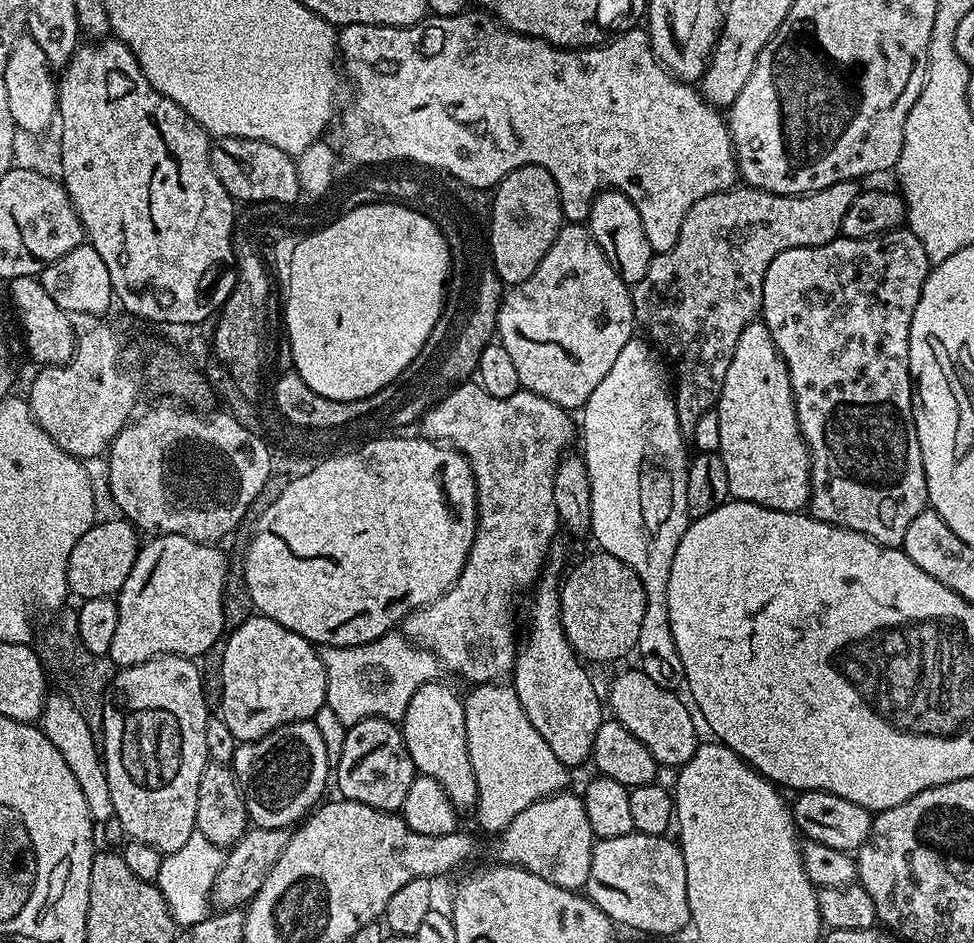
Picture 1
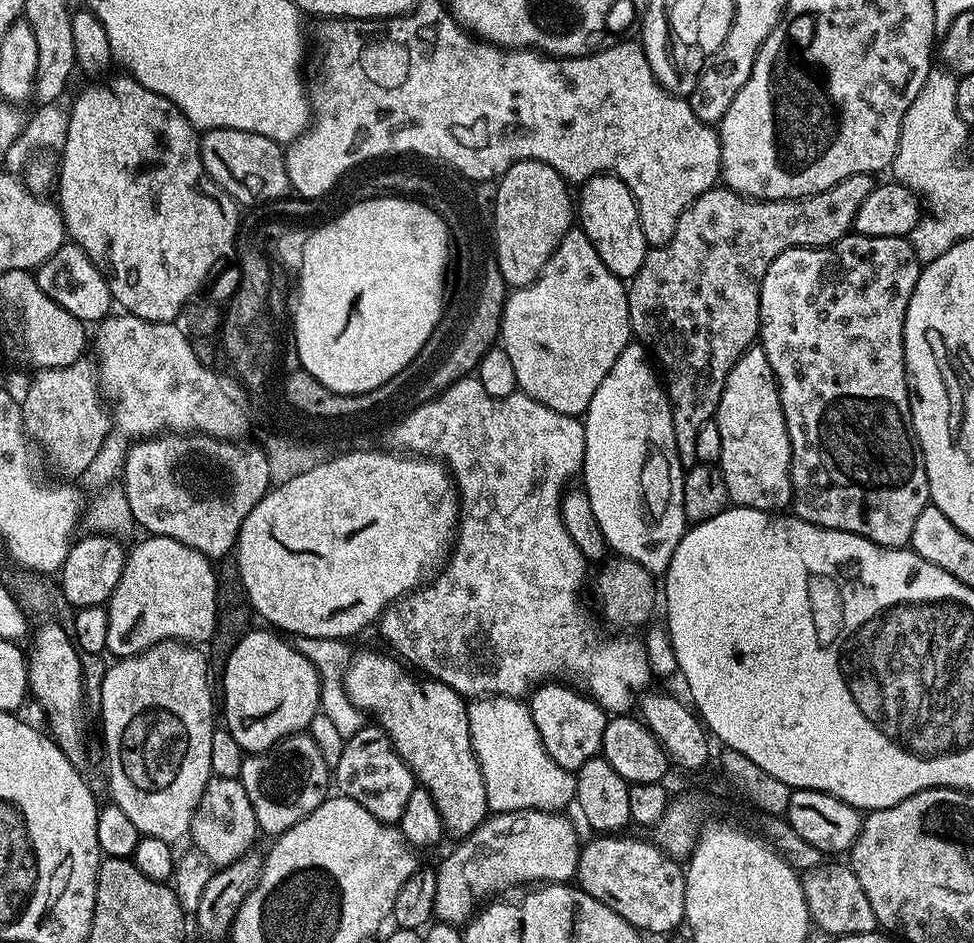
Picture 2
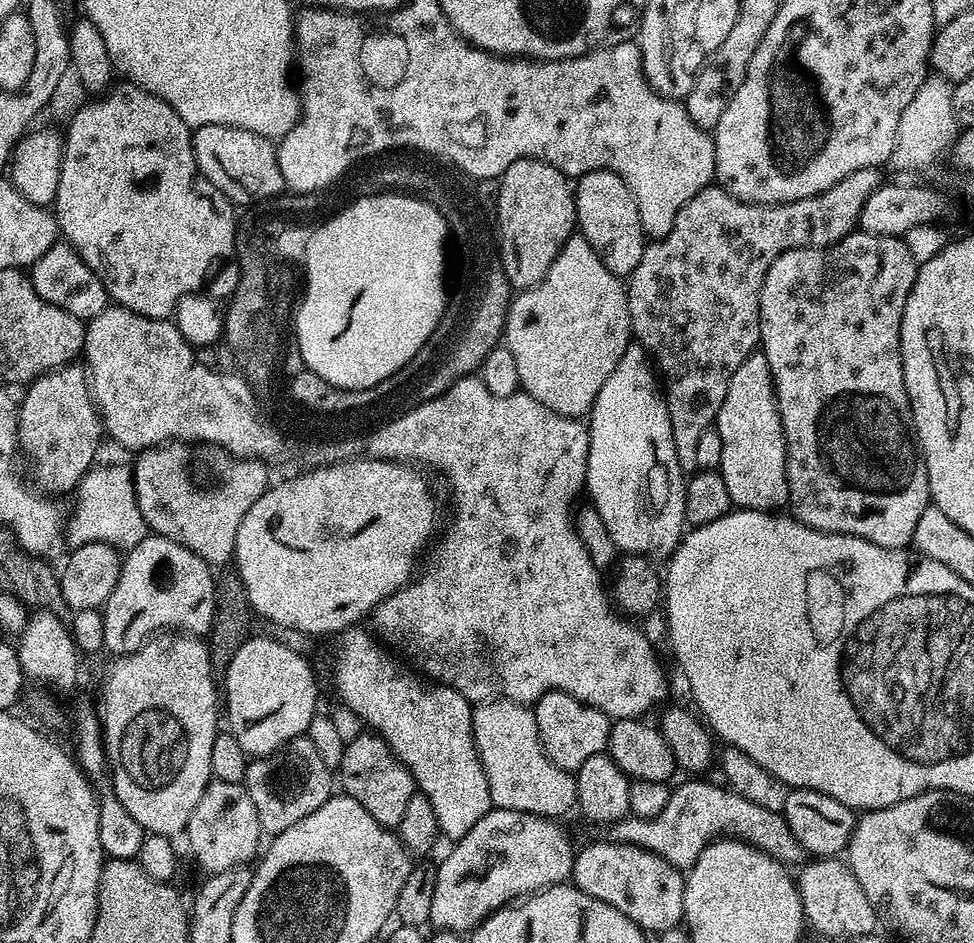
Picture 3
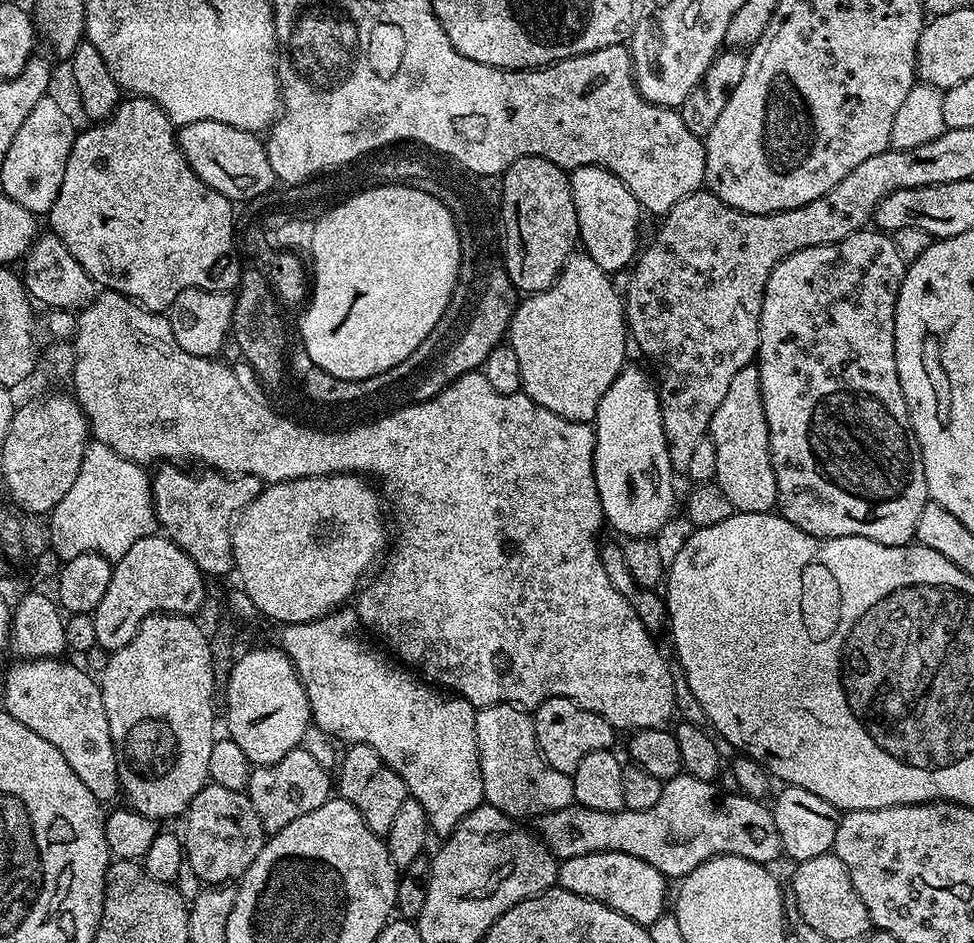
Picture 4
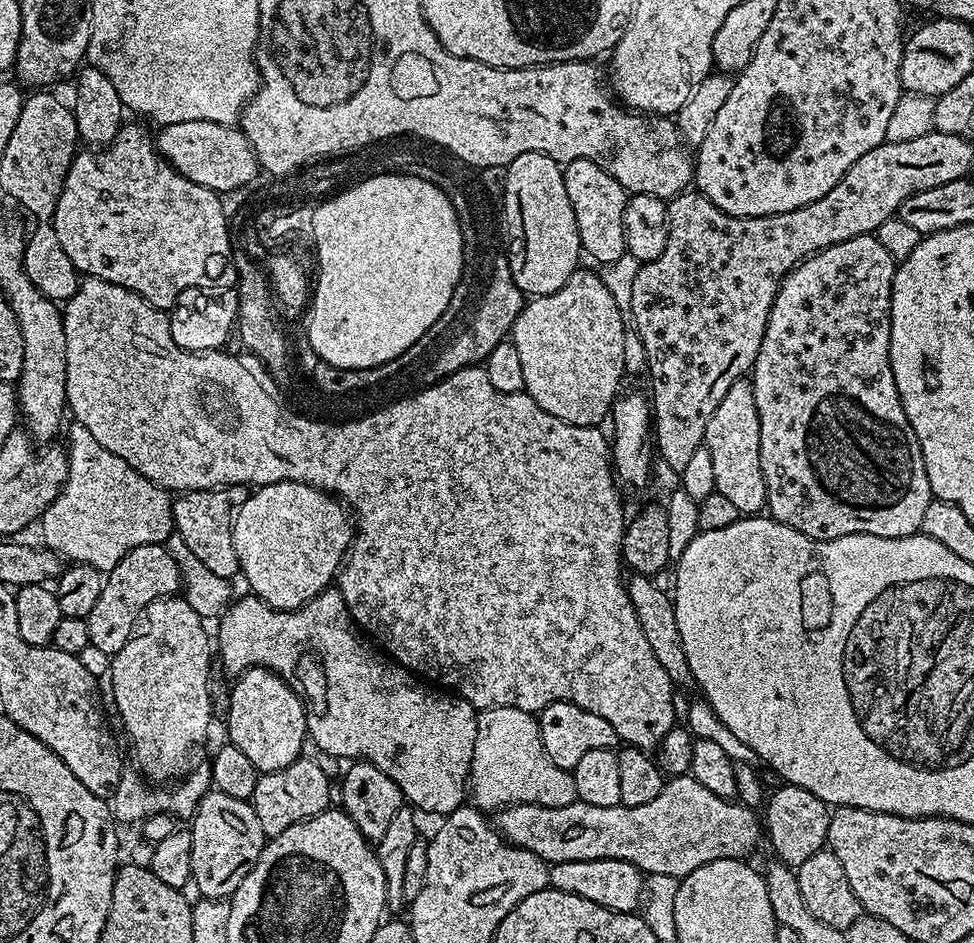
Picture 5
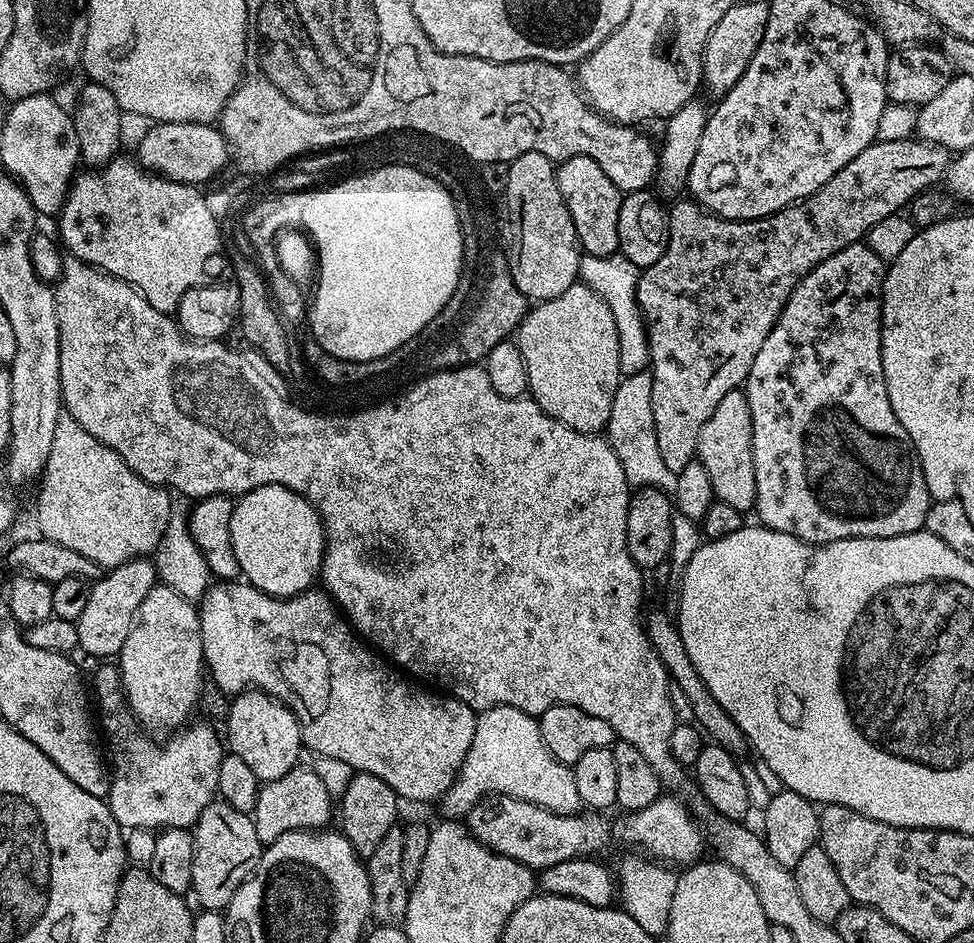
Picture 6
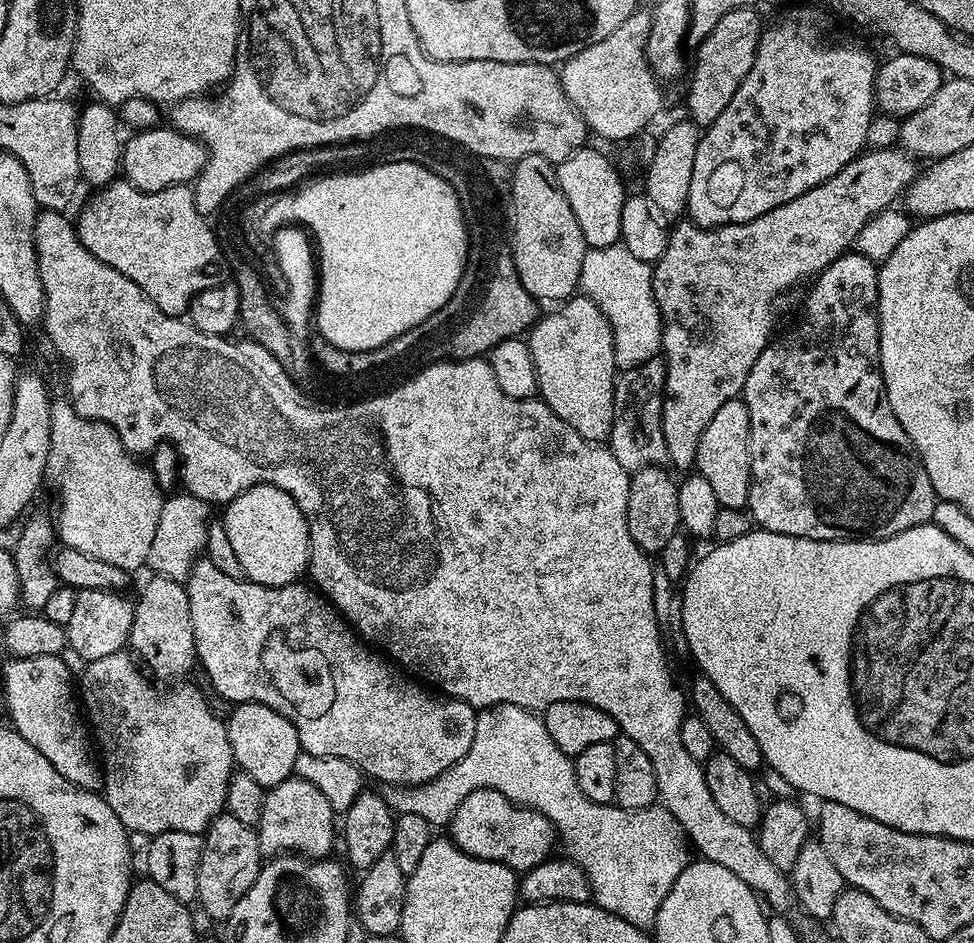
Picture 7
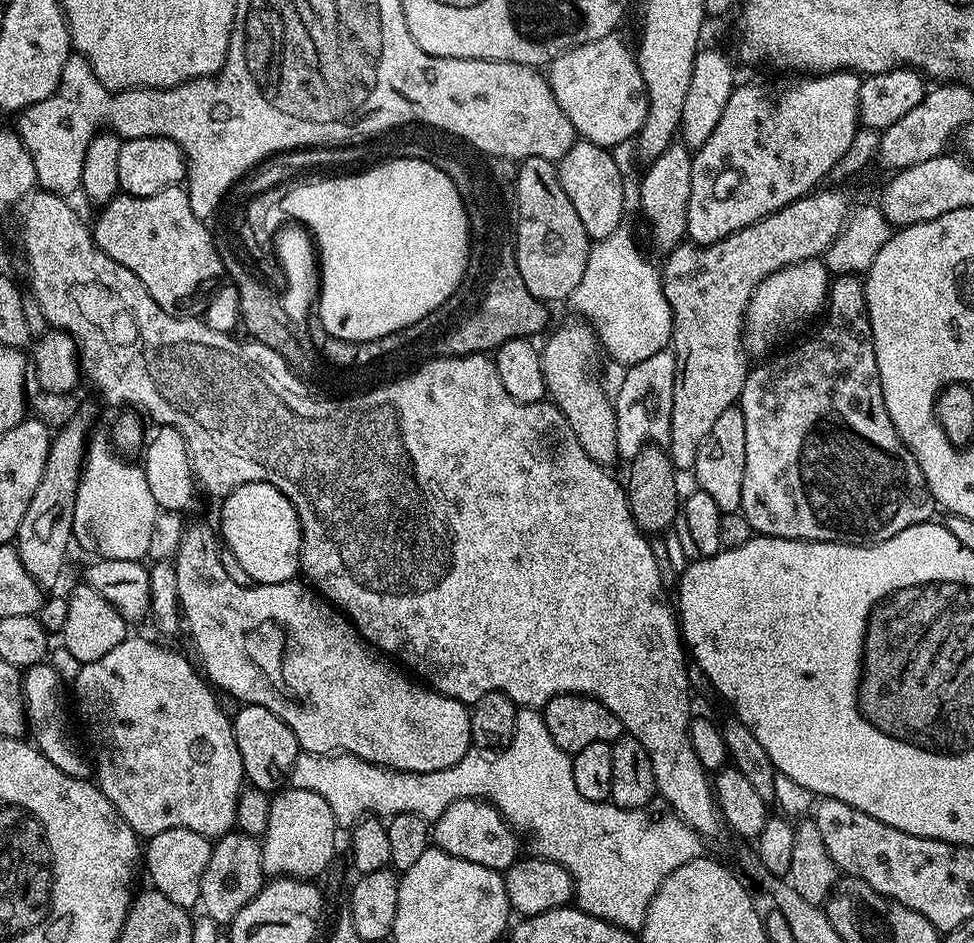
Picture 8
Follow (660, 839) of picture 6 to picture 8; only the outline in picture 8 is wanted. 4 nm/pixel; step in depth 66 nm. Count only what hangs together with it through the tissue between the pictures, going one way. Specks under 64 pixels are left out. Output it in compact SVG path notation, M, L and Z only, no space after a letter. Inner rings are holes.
M455 800L442 810L442 814L431 825L430 840L446 854L462 858L466 862L478 862L490 870L504 873L515 860L521 859L520 840L515 828L504 819L504 815L486 800Z

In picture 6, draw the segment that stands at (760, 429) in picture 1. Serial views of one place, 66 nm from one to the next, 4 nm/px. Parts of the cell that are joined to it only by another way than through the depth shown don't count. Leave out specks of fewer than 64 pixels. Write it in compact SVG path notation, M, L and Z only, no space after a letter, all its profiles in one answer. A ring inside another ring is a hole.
M743 387L730 390L730 394L725 394L722 402L718 402L714 414L710 414L706 426L702 426L702 434L698 434L696 454L700 464L706 466L706 474L710 474L713 497L734 506L734 510L751 513L756 507L756 482L750 402Z

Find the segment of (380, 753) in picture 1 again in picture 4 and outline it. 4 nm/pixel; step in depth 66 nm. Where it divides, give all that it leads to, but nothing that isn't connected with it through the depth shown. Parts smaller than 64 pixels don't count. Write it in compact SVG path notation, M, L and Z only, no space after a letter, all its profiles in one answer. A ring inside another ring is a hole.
M354 744L347 751L345 756L343 753L338 764L339 795L346 802L350 802L350 806L354 806L358 814L362 814L362 822L366 822L366 826L370 826L374 834L382 838L387 837L402 802L409 799L408 788L402 782L402 778L398 778L398 774L394 774L394 770L390 770L390 766L386 766L386 762L382 762L382 758L378 758L378 754L370 746Z

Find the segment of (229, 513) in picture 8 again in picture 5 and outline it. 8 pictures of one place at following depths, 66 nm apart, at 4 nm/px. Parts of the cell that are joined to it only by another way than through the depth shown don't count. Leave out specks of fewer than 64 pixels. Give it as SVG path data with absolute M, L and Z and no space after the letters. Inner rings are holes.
M283 480L273 484L259 485L247 498L242 506L242 510L234 513L232 521L234 526L234 550L238 550L238 562L243 579L248 579L251 591L260 600L265 600L271 608L277 608L283 612L289 612L295 608L301 608L306 602L310 602L319 592L323 592L337 579L340 566L344 563L349 548L352 547L354 535L354 524L350 519L350 512L347 507L337 497L328 495L327 492L320 491L319 488L312 488L309 484L294 482L293 480Z

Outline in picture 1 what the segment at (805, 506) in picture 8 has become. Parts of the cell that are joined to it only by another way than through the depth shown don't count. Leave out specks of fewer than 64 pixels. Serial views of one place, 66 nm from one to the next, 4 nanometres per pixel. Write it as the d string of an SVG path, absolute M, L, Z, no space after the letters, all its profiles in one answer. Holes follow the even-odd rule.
M901 226L891 232L881 232L878 236L867 236L861 240L837 238L828 244L819 244L813 248L791 248L774 262L770 262L770 270L766 270L766 278L762 286L762 323L770 330L770 338L774 338L774 346L782 354L790 374L790 386L796 403L796 417L800 433L808 447L808 456L812 459L812 494L810 512L817 520L827 524L835 524L838 528L849 528L861 532L878 541L885 548L900 548L906 538L906 529L920 512L925 511L928 504L926 478L922 466L922 450L918 446L916 423L912 417L914 403L914 377L910 370L910 322L914 318L914 306L918 306L918 298L922 294L922 286L930 271L930 261L926 258L926 250L922 250L922 242L914 238L907 227Z

